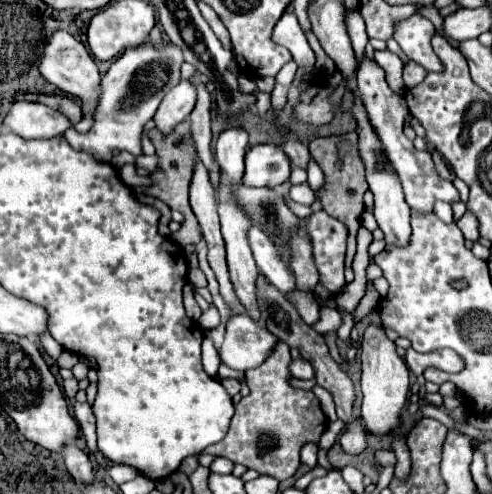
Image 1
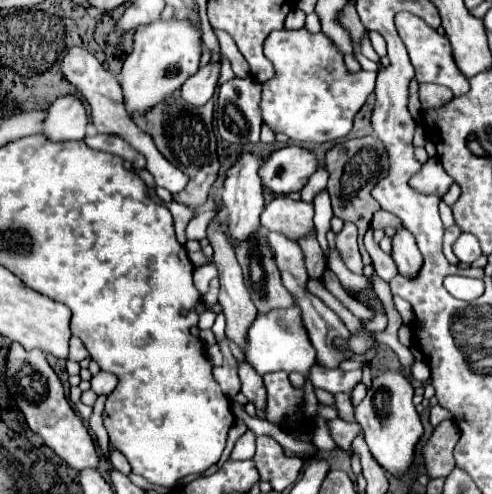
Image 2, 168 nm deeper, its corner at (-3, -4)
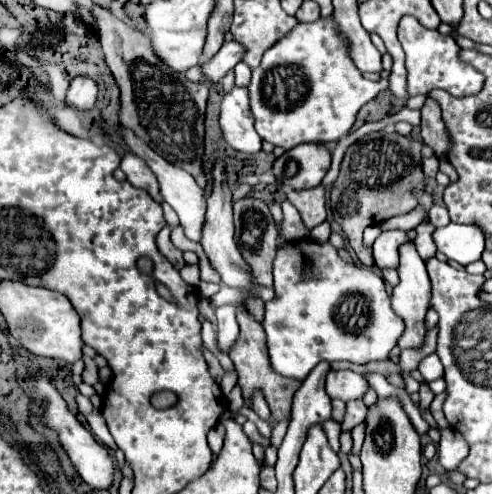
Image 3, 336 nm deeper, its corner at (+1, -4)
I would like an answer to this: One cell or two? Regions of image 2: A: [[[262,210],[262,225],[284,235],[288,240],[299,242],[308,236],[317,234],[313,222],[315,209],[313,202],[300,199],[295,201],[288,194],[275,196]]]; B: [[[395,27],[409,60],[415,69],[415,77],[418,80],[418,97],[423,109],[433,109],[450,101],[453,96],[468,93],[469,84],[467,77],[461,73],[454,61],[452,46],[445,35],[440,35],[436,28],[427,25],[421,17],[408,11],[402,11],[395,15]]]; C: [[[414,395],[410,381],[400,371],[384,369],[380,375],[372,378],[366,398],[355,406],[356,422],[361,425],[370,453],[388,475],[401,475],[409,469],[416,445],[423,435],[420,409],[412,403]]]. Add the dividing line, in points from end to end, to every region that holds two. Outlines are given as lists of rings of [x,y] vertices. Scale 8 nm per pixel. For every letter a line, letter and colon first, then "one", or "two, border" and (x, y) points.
A: one
B: two, border (419, 84), (424, 81), (439, 84), (453, 95)
C: one

